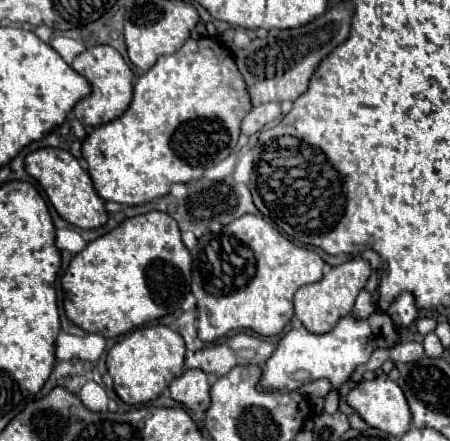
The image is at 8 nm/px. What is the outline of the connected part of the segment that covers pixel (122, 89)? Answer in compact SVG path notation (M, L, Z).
M91 46L83 54L75 56L71 66L91 84L91 94L79 100L73 108L73 114L81 120L81 124L101 126L119 118L127 110L133 96L133 72L113 46Z

